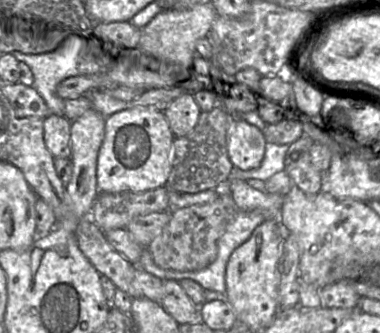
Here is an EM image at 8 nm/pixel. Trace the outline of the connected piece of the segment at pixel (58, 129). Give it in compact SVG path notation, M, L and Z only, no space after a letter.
M49 114L43 119L43 138L47 150L54 158L70 158L71 121L64 116Z

